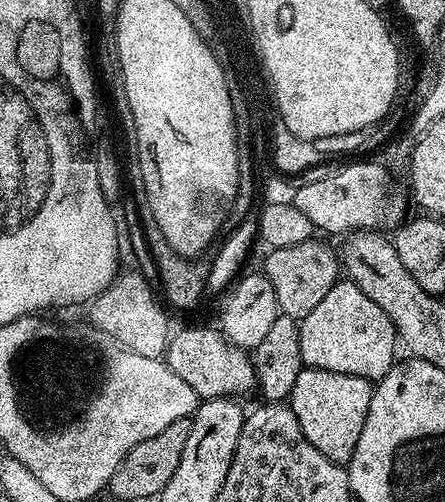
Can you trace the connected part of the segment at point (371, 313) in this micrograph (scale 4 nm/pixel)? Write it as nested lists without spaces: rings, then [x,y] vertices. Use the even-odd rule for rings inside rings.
[[[339,280],[323,296],[323,300],[314,308],[312,312],[307,312],[307,316],[300,319],[301,328],[301,360],[306,367],[314,370],[326,370],[327,372],[343,372],[347,376],[359,376],[376,380],[388,372],[394,364],[395,355],[399,350],[399,339],[387,312],[375,304],[375,300],[370,300],[368,296],[363,296],[363,292],[356,284],[348,280]]]

